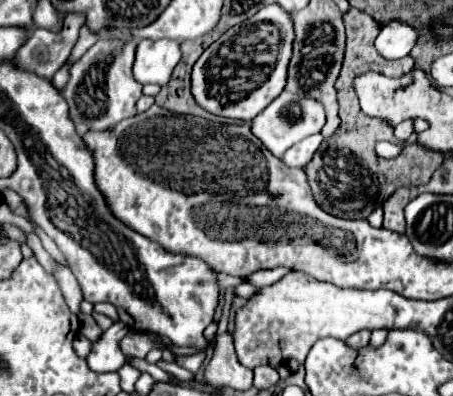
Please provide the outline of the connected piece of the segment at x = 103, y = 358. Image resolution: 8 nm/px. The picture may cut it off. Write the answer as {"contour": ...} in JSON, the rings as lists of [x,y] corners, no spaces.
{"contour":[[[117,321],[105,333],[101,333],[101,337],[91,345],[91,351],[87,355],[87,363],[93,371],[117,371],[125,363],[125,355],[119,347],[119,341],[127,335],[127,331],[129,327]]]}

